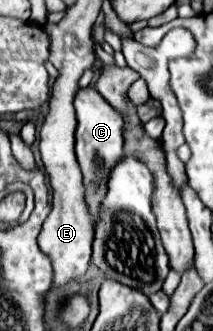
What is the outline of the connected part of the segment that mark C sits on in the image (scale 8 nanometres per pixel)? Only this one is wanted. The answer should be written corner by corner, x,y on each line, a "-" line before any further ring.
92,87
76,91
74,109
76,109
76,119
78,119
78,127
76,127
76,157
78,157
78,163
80,163
82,175
84,175
86,203
90,207
90,215
96,221
98,205
104,199
104,193
106,193
106,175
124,157
122,119
120,119
120,115
116,115
116,111

